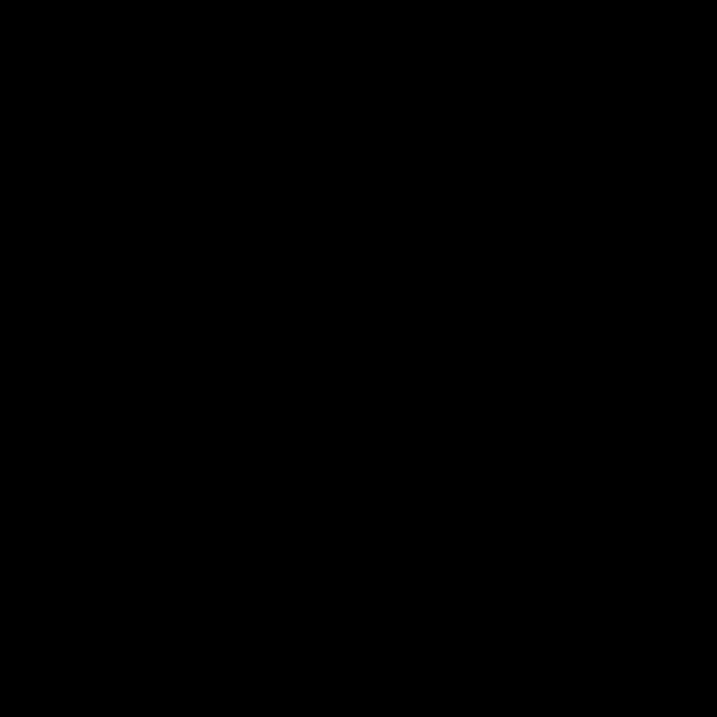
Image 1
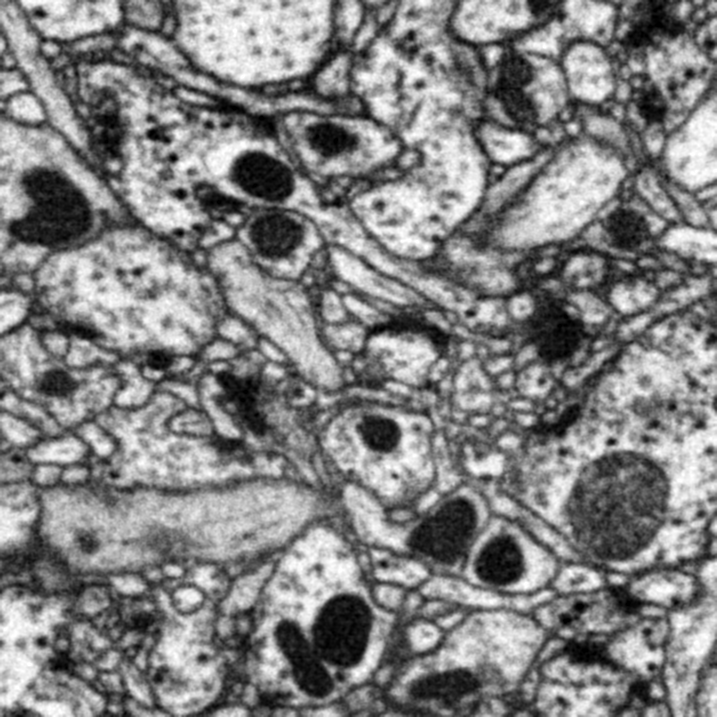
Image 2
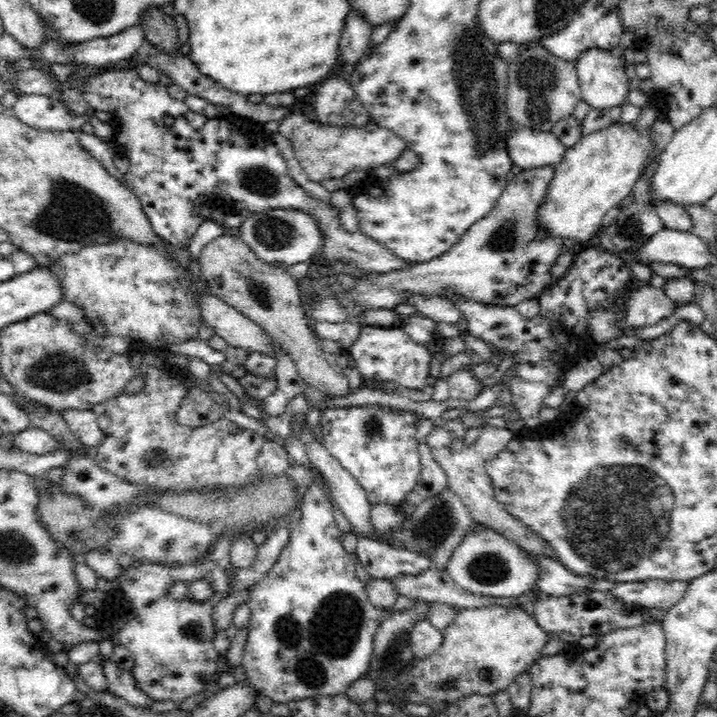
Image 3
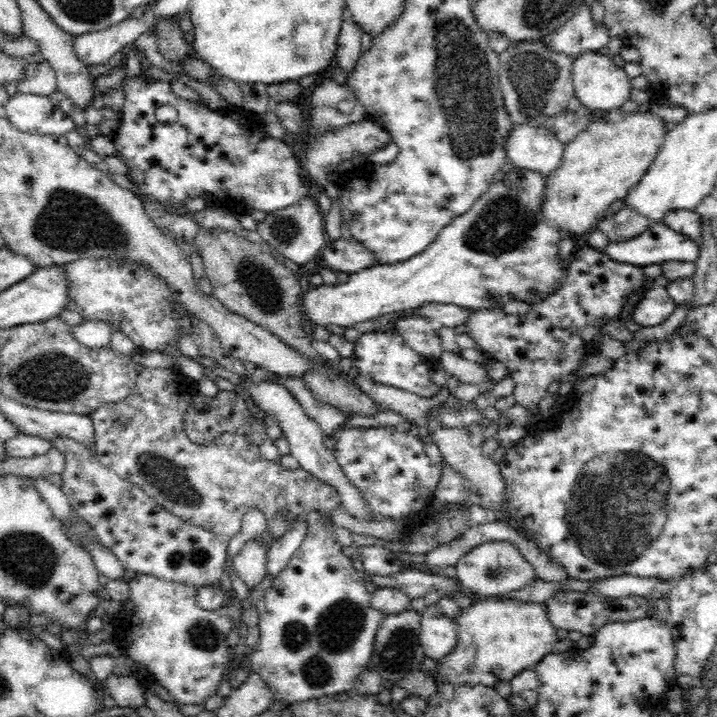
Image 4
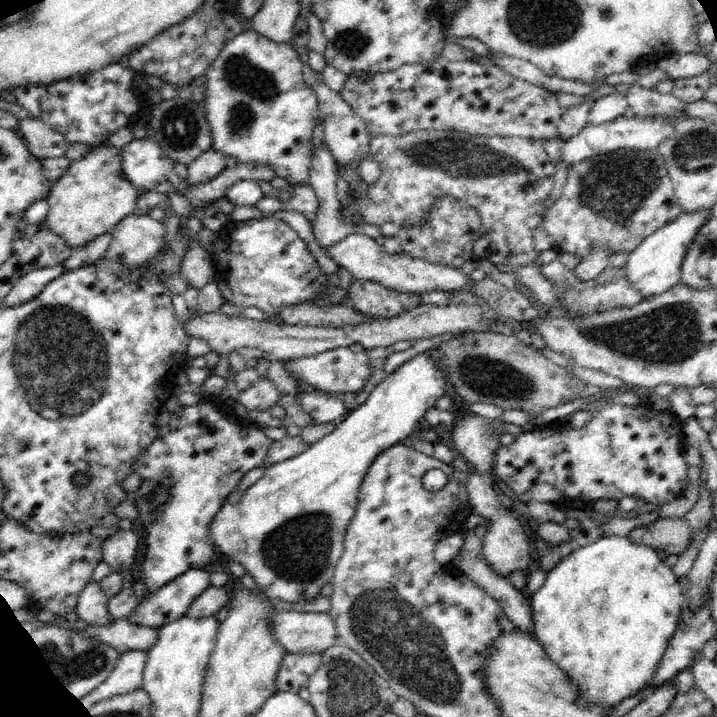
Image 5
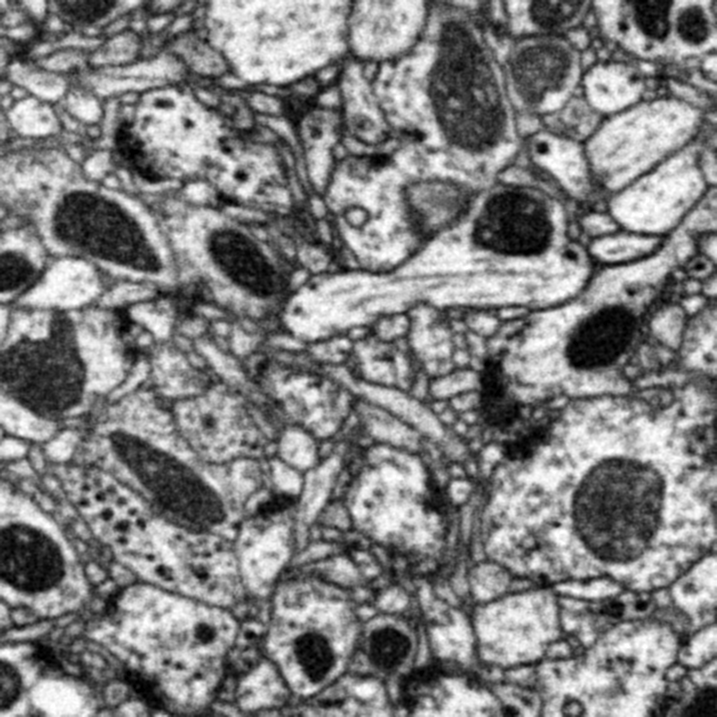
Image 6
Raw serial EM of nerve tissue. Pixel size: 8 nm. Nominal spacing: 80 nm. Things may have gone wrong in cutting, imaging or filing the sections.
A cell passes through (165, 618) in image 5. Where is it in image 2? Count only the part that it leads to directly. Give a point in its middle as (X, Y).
(704, 244)

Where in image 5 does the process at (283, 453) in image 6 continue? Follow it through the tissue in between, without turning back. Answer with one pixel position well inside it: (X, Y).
(359, 254)

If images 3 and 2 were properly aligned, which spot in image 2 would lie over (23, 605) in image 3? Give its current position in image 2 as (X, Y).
(44, 616)

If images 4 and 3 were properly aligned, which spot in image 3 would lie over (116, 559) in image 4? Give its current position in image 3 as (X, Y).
(102, 551)

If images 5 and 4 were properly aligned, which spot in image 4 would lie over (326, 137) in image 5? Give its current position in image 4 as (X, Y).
(274, 566)

